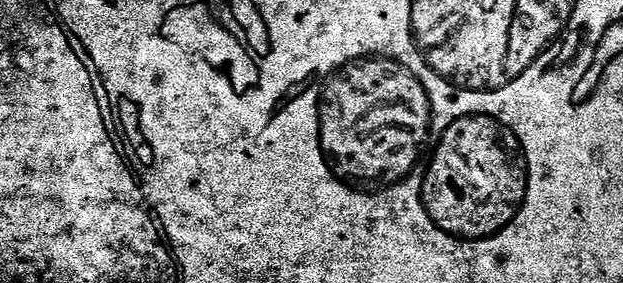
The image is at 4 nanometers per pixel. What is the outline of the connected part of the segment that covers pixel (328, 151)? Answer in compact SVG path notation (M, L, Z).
M391 61L385 67L349 65L325 69L316 79L316 151L318 165L336 187L372 181L373 197L382 197L424 159L419 144L431 134L428 92L420 79Z

